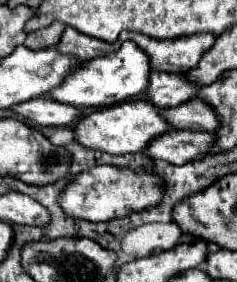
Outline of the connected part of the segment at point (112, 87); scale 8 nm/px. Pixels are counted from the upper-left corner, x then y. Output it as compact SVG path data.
M123 43L123 47L117 53L99 57L99 59L89 59L83 63L81 69L77 69L73 75L69 75L57 89L49 93L51 99L57 99L61 103L69 103L73 107L111 107L127 97L135 97L147 91L149 87L149 75L151 75L151 63L145 55L145 51L137 43Z

